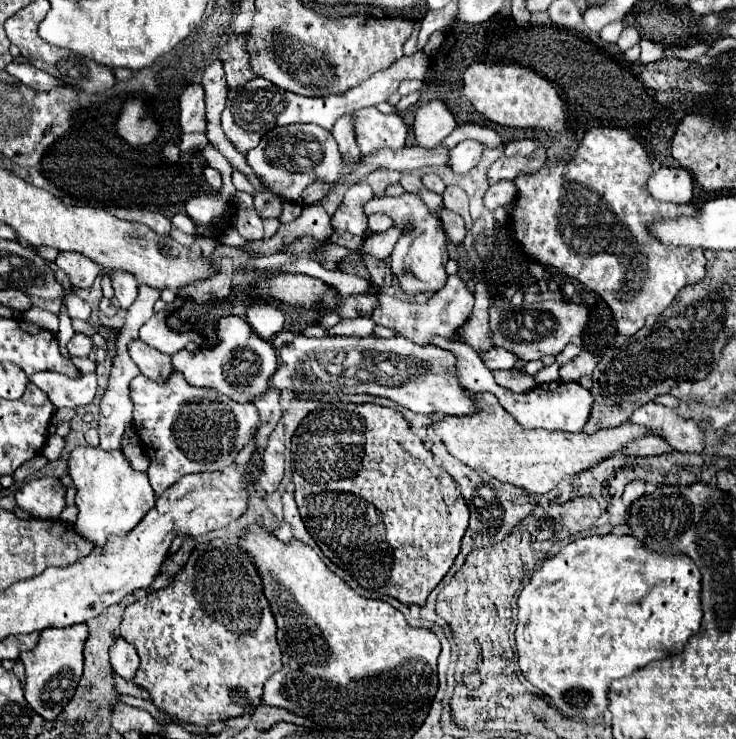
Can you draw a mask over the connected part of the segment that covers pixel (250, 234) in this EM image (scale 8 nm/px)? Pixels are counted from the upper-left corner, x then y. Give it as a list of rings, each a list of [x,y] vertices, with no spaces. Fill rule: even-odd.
[[[245,208],[235,214],[235,228],[247,240],[261,240],[263,238],[263,222],[253,208]]]

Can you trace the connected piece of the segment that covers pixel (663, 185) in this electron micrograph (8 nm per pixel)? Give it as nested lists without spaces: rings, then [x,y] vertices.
[[[659,168],[649,176],[647,190],[655,200],[689,204],[693,198],[693,178],[685,168]]]

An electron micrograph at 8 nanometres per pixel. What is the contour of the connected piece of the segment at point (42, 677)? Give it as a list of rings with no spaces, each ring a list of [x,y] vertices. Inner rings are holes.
[[[73,624],[67,628],[45,628],[37,646],[29,652],[21,652],[21,662],[27,672],[25,700],[45,720],[55,720],[63,706],[71,700],[81,672],[83,672],[83,646],[87,642],[87,624]]]

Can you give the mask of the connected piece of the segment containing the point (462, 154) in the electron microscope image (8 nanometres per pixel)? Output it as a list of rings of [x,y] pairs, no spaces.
[[[463,140],[449,150],[447,166],[451,168],[453,174],[467,174],[479,162],[481,152],[483,144],[479,144],[477,140]]]

